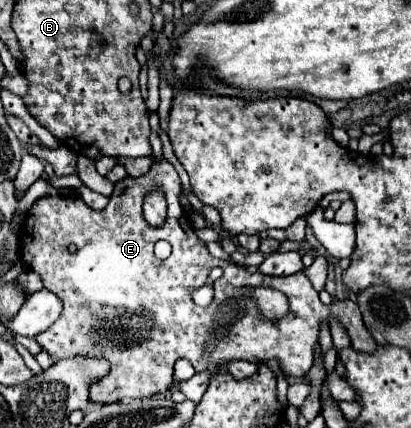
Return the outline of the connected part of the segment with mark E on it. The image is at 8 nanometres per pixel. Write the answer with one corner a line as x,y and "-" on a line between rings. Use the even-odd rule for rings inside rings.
169,161
153,163
151,171
143,177
125,177
123,181
115,183
115,191
109,197
109,205
103,211
95,211
83,203
77,195
53,195
41,197
29,209
29,217
25,219
23,227
19,229
19,251
21,261
35,271
43,287
55,293
63,301
61,317
43,333
35,337
43,351
47,351
57,363
59,359
69,357
107,357
111,363
111,371
107,377
91,383
89,387
89,401
91,403
117,403
125,399
145,399
159,393
167,393
173,383
173,365
177,359
187,359
197,373
207,371
215,363
221,361
253,361
253,363
269,363
273,359
279,361
283,373
291,377
305,377
309,367
313,365
313,347
319,341
319,321
329,321
331,315
337,315
345,325
353,349
371,353
377,349
375,339
365,329
363,319
359,315
359,307
355,301
335,301
331,307
321,303
317,291
313,289
311,281
303,271
287,277
271,277
263,273
249,273
245,267
229,261
217,259
207,251
207,245
195,235
185,209
179,203
181,195
181,179
175,167
-
151,189
159,189
167,199
167,217
161,227
151,227
143,217
143,199
-
165,239
171,243
173,253
169,259
161,261
153,255
153,245
-
69,243
77,245
75,253
69,253
-
213,267
221,267
223,275
211,283
215,297
209,307
199,307
193,303
193,291
209,285
209,271
-
255,287
271,287
279,289
289,297
289,313
279,321
269,321
259,317
259,309
251,295
245,289

